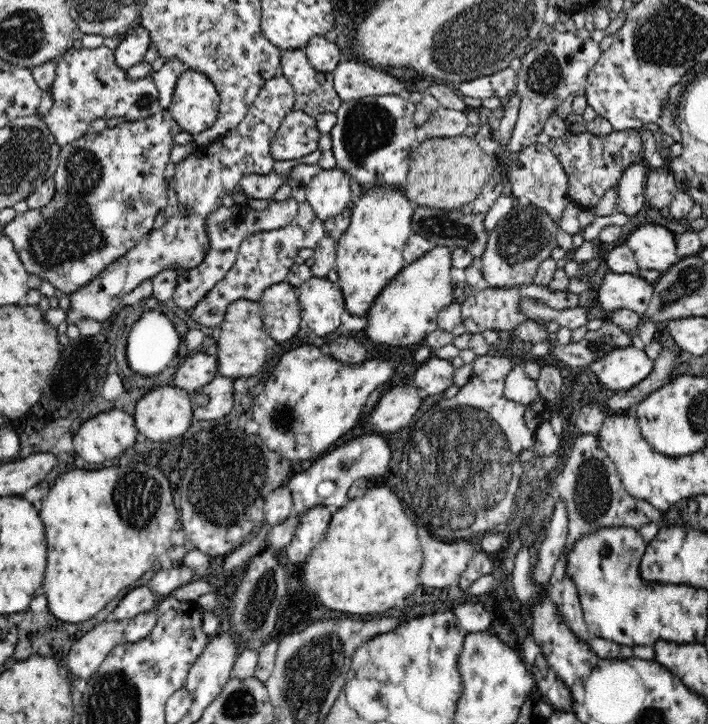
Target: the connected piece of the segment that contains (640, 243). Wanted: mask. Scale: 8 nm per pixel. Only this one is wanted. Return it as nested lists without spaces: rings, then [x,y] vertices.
[[[643,224],[638,227],[630,236],[626,243],[634,253],[638,268],[642,270],[667,271],[678,258],[676,257],[675,234],[662,224]]]

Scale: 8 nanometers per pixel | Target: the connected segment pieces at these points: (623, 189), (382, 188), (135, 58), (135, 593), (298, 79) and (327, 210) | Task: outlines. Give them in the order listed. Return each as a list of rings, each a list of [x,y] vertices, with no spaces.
[[[634,163],[624,169],[618,180],[617,192],[621,200],[622,211],[628,216],[634,216],[638,208],[645,201],[644,180],[647,178],[648,169],[639,163]]]
[[[386,180],[376,187],[366,189],[365,196],[357,198],[353,203],[351,221],[348,230],[337,240],[335,268],[339,276],[337,285],[343,292],[345,310],[354,316],[366,317],[372,303],[381,290],[406,266],[403,250],[408,238],[413,234],[411,230],[413,209],[408,204],[404,188],[390,186]]]
[[[135,24],[128,30],[117,45],[114,53],[114,63],[122,70],[142,62],[150,42],[149,32],[140,24]]]
[[[148,585],[140,586],[140,588],[134,588],[120,604],[118,608],[115,608],[111,618],[117,619],[123,622],[128,622],[130,619],[152,610],[159,603],[160,597],[152,591],[152,588]]]
[[[303,48],[281,51],[280,74],[294,90],[295,108],[312,118],[335,113],[343,103],[335,92],[333,73],[314,69]]]
[[[338,168],[322,169],[307,184],[305,197],[320,220],[338,216],[352,204],[350,176]]]

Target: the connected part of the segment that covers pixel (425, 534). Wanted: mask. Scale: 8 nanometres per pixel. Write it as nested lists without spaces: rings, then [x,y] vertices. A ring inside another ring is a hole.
[[[413,521],[424,557],[420,578],[422,584],[430,588],[443,589],[450,584],[458,583],[468,564],[472,562],[474,548],[468,540],[447,544],[432,538],[428,526],[422,521]]]

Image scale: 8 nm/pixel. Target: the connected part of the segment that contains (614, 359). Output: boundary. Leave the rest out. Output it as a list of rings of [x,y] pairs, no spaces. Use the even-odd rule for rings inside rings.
[[[620,346],[620,348],[614,348],[610,350],[608,354],[604,354],[602,358],[590,362],[588,366],[588,372],[596,382],[604,384],[606,388],[612,390],[628,390],[632,388],[635,384],[638,384],[641,380],[644,380],[653,368],[653,360],[650,360],[648,356],[644,353],[644,349],[638,349],[630,346]]]

